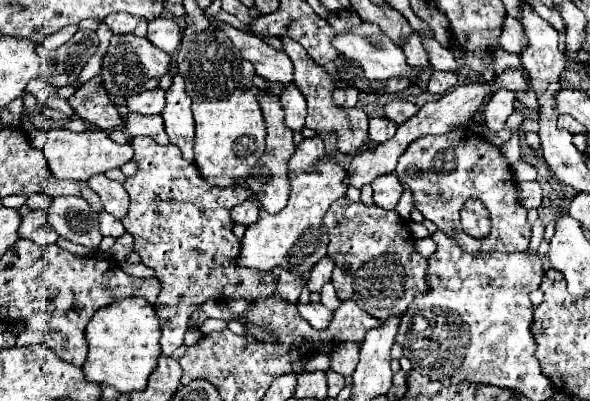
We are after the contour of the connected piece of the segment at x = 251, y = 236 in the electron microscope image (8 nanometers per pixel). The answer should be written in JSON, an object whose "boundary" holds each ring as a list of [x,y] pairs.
{"boundary":[[[324,158],[314,172],[290,172],[292,194],[288,198],[288,206],[278,214],[260,210],[258,222],[246,228],[236,264],[264,272],[272,270],[274,266],[282,266],[292,274],[310,272],[310,268],[322,256],[326,256],[328,236],[322,218],[334,200],[346,196],[346,186],[342,184],[344,174],[346,170],[328,158]]]}

